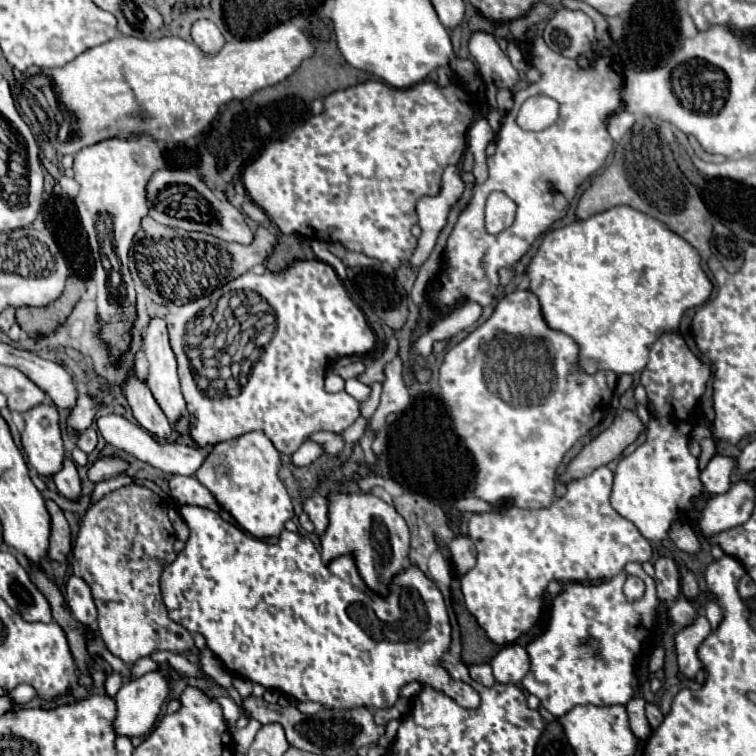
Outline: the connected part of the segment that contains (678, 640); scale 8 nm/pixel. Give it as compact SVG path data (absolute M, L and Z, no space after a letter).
M697 616L693 620L693 624L685 626L677 636L675 636L675 644L677 644L677 662L679 662L679 670L683 672L685 678L695 678L695 674L703 668L699 658L697 658L697 648L699 644L709 636L711 626L707 622L705 616Z

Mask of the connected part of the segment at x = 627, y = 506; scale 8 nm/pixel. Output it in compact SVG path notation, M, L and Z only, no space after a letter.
M679 332L663 334L651 346L649 362L639 378L653 408L647 440L633 454L619 460L611 492L611 506L633 522L645 540L669 538L671 522L687 514L691 498L703 492L697 458L687 448L693 428L687 418L705 392L709 376L711 368L687 348Z

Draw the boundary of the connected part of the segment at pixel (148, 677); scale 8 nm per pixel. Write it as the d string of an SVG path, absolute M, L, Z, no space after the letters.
M163 664L159 670L149 672L137 680L131 680L127 684L121 686L121 690L115 696L115 704L117 704L117 716L113 720L113 732L117 736L127 736L127 738L137 738L137 736L145 736L155 720L157 714L161 710L161 704L165 702L167 694L169 694L169 672L171 668L167 664Z

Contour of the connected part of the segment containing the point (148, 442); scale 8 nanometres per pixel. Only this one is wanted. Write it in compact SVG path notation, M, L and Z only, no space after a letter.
M109 414L109 416L103 416L97 420L97 426L99 426L99 432L101 436L115 448L131 454L133 458L139 458L155 468L159 468L161 472L165 474L181 474L181 476L195 476L197 470L201 468L201 464L205 462L207 458L207 450L199 450L199 448L193 448L193 446L187 446L187 444L169 444L169 442L159 442L155 440L149 432L145 432L141 426L125 420L123 416L115 416L115 414Z

